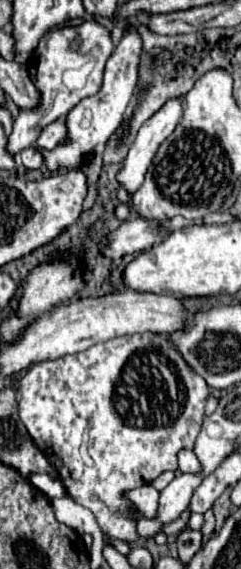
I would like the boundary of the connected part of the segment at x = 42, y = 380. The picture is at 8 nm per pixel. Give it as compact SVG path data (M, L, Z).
M135 333L135 335L123 335L123 337L115 337L109 339L105 343L97 343L93 347L89 347L87 351L75 353L75 355L63 355L59 359L49 359L43 363L33 363L27 373L23 375L21 383L19 383L19 417L23 421L23 425L27 427L29 435L33 437L35 445L49 457L49 461L55 465L61 483L65 485L65 491L71 495L73 501L77 501L79 505L87 507L99 527L103 529L103 533L121 539L125 543L133 543L137 541L137 529L135 529L135 521L129 517L129 509L131 509L131 501L123 499L121 493L129 491L133 487L139 485L147 485L151 483L155 477L159 477L163 471L175 471L177 469L177 453L181 449L193 449L193 443L201 431L201 423L205 417L205 403L209 399L209 387L205 383L205 379L201 375L195 375L195 371L191 371L191 367L187 367L185 359L179 355L179 351L175 351L175 347L171 347L171 341L163 335L157 333Z

